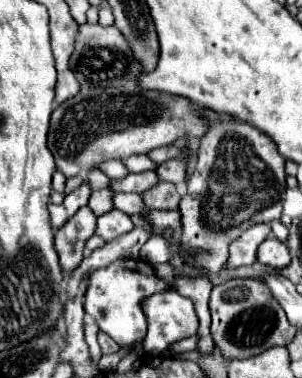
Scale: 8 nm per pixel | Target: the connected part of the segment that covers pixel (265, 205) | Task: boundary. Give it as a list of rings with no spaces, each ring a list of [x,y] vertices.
[[[203,107],[201,115],[207,119],[207,131],[199,139],[199,151],[197,151],[197,165],[187,181],[187,195],[179,203],[181,211],[181,243],[185,247],[205,247],[211,253],[211,263],[195,263],[201,267],[207,267],[209,271],[219,271],[227,257],[229,257],[229,243],[237,239],[247,227],[255,223],[271,223],[281,217],[281,207],[285,199],[285,159],[277,155],[275,143],[255,127],[249,127],[249,123],[241,123],[233,119],[231,115],[217,113]]]

